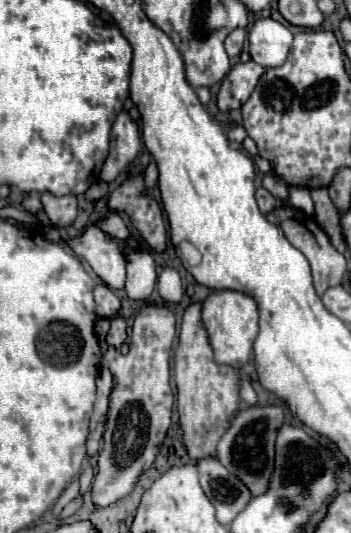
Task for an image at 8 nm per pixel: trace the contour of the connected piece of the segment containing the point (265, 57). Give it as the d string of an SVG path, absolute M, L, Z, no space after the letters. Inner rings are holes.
M272 18L256 20L250 34L250 56L264 68L282 66L290 46L292 46L292 32Z

